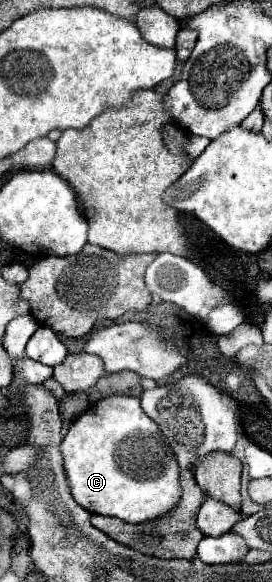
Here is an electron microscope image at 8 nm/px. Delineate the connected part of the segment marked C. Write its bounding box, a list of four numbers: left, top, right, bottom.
[62,395,180,523]

